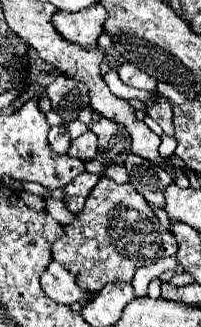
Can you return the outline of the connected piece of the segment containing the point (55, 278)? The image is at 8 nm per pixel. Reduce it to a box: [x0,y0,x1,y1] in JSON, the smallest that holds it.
[40,262,94,304]

